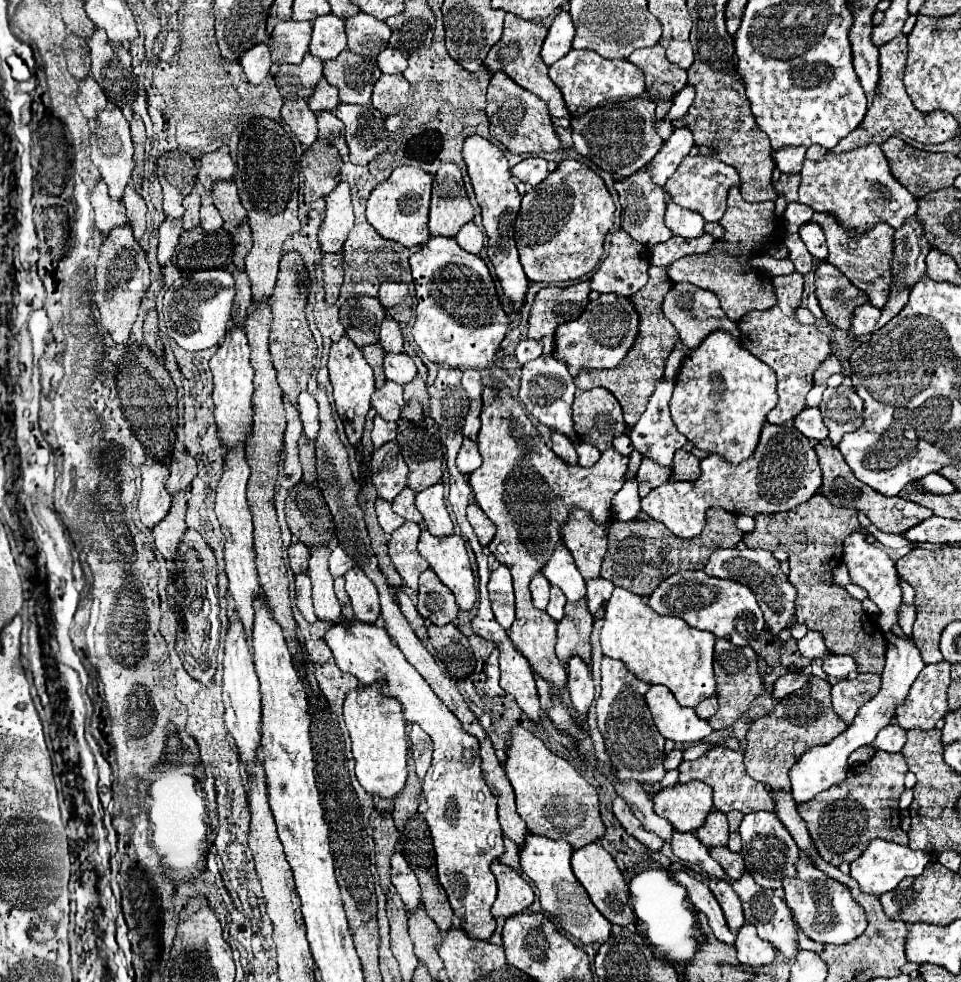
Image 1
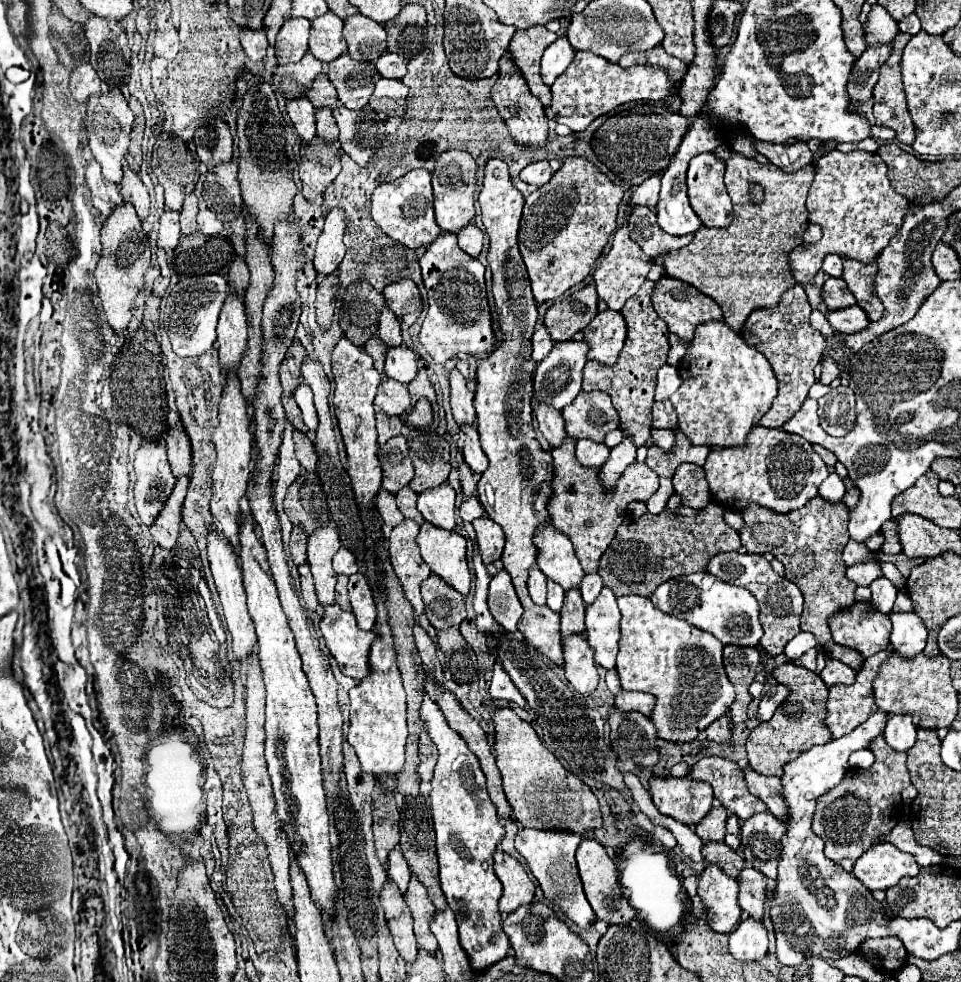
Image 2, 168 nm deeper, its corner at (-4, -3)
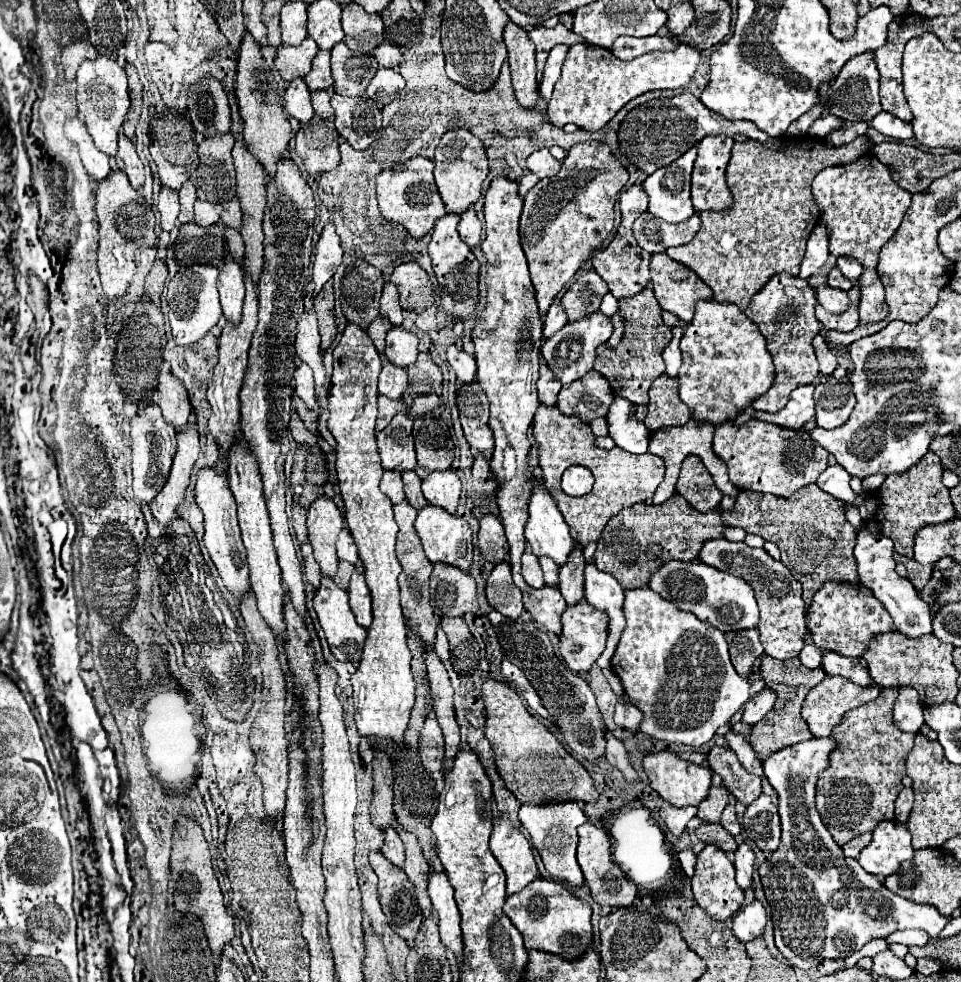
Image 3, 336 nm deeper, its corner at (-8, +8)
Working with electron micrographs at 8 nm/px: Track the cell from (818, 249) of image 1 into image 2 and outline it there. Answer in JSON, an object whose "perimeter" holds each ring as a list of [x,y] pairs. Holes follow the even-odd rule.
{"perimeter":[[[826,255],[822,261],[822,271],[828,273],[830,277],[840,277],[842,275],[842,259],[838,255]]]}

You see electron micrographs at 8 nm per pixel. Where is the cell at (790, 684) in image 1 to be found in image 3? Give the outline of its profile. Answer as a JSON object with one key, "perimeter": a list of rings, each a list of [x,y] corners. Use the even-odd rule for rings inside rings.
{"perimeter":[[[762,690],[760,694],[756,694],[754,698],[750,698],[744,704],[744,712],[742,712],[742,722],[754,726],[756,722],[760,722],[774,706],[776,694],[772,690]]]}

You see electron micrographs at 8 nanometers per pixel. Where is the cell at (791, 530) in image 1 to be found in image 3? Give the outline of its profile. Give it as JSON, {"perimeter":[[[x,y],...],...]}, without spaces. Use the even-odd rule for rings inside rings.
{"perimeter":[[[816,484],[798,490],[790,498],[740,490],[730,512],[722,512],[726,526],[742,526],[748,534],[758,534],[774,542],[782,552],[782,564],[802,582],[804,602],[810,606],[814,592],[826,582],[858,582],[856,560],[852,554],[856,528],[844,516],[844,502],[822,492]]]}

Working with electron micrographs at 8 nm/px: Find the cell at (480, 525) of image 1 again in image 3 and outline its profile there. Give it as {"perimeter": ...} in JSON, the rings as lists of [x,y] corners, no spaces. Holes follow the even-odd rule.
{"perimeter":[[[484,514],[478,530],[478,548],[486,562],[500,564],[508,554],[508,540],[504,536],[504,526],[494,514]]]}

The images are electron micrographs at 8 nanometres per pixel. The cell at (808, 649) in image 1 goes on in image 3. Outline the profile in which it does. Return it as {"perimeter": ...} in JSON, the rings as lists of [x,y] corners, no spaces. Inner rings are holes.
{"perimeter":[[[806,644],[798,658],[806,668],[818,668],[822,662],[822,650],[818,650],[814,644]]]}

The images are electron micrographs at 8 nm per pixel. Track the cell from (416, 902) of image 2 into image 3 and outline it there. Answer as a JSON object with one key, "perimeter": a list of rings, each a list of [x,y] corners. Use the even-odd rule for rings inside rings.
{"perimeter":[[[398,822],[394,824],[394,828],[406,846],[406,862],[404,862],[402,870],[406,872],[408,880],[414,882],[416,892],[418,892],[418,904],[426,912],[432,906],[430,898],[428,898],[428,870],[430,870],[428,862],[422,856],[422,848],[418,844],[418,838],[414,834],[406,832]]]}

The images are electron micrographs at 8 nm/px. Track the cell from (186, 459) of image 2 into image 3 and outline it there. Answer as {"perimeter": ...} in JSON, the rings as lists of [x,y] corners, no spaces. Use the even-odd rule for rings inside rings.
{"perimeter":[[[162,374],[158,380],[156,396],[158,396],[158,406],[162,408],[164,418],[174,428],[182,428],[188,424],[192,406],[190,406],[186,388],[178,378],[174,378],[172,374]]]}

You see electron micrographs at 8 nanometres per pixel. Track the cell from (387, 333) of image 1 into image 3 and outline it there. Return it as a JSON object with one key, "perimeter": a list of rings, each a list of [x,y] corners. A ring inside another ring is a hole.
{"perimeter":[[[386,282],[384,290],[382,290],[382,298],[380,298],[380,314],[384,318],[388,318],[394,326],[400,326],[404,316],[402,316],[402,308],[398,302],[398,290],[394,288],[394,284]]]}

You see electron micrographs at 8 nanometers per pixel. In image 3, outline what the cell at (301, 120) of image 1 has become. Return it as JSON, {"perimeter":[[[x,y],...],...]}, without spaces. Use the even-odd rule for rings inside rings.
{"perimeter":[[[302,78],[292,80],[290,86],[286,88],[284,108],[292,118],[296,118],[302,124],[312,120],[314,110],[312,110],[312,104],[310,104],[310,90],[308,90],[308,86],[306,86],[306,82]]]}

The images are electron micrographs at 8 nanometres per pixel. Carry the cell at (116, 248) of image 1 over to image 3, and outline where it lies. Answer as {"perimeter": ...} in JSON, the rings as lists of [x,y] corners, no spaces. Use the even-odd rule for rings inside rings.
{"perimeter":[[[112,170],[108,178],[94,184],[96,196],[96,216],[98,216],[98,272],[102,280],[104,294],[108,298],[120,298],[136,272],[134,252],[140,246],[154,246],[154,212],[144,202],[138,190],[134,190],[122,170]]]}

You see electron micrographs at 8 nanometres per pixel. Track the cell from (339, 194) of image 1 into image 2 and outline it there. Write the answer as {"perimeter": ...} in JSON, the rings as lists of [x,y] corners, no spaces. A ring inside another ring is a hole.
{"perimeter":[[[330,209],[324,221],[324,229],[316,243],[316,255],[314,255],[314,267],[320,275],[334,273],[346,253],[346,247],[342,243],[342,237],[346,233],[346,215],[344,211]]]}

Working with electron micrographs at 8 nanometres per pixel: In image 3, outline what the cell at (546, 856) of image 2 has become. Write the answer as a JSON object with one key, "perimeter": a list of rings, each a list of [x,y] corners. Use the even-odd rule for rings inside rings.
{"perimeter":[[[554,802],[554,804],[544,804],[544,806],[522,804],[520,806],[520,822],[528,830],[532,844],[540,852],[542,862],[544,862],[546,870],[552,874],[552,878],[558,882],[566,882],[572,888],[582,886],[584,876],[582,876],[580,866],[576,862],[576,844],[578,844],[576,828],[580,824],[588,822],[582,808],[576,802]]]}

